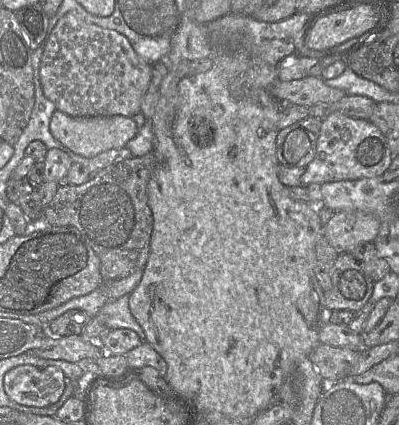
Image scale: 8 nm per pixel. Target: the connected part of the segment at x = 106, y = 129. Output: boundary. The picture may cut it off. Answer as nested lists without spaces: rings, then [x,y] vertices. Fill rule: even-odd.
[[[56,109],[50,121],[50,132],[53,137],[84,158],[94,157],[110,149],[124,148],[138,130],[139,127],[132,117],[121,115],[72,117]]]

